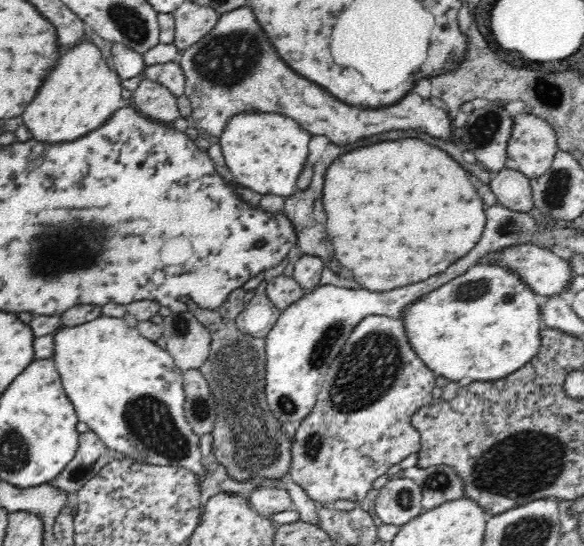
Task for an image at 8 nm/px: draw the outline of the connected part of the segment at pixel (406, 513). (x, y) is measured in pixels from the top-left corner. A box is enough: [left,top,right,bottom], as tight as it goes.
[375,476,422,526]

